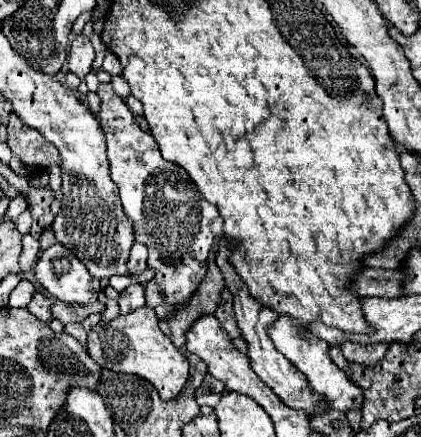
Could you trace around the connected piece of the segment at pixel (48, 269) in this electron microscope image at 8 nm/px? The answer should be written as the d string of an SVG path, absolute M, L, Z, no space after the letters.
M55 243L41 253L41 257L37 259L37 265L35 265L35 279L41 283L41 287L49 295L53 295L55 299L65 301L65 303L89 305L97 299L97 295L101 291L99 281L95 277L91 277L91 273L87 273L87 267L77 257L73 257L71 251L61 243Z

